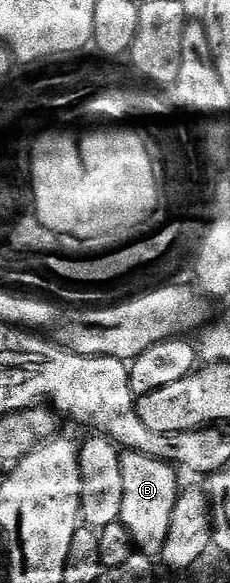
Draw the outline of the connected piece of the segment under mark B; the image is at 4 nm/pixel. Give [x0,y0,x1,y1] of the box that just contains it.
[118,450,179,557]

